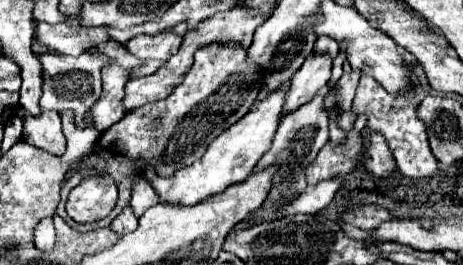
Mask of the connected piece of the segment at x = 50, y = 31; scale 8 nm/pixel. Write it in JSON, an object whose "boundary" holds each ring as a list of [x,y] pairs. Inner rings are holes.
{"boundary":[[[71,17],[65,23],[49,25],[49,23],[37,23],[35,31],[35,41],[43,47],[53,49],[55,53],[69,53],[69,55],[79,55],[93,45],[107,41],[107,27],[95,27],[95,29],[85,29],[79,27],[77,17]]]}

